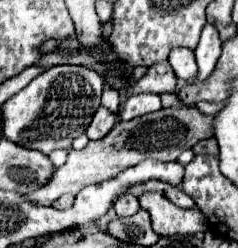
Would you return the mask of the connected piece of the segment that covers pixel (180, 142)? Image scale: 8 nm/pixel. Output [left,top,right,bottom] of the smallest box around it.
[24,106,212,206]

